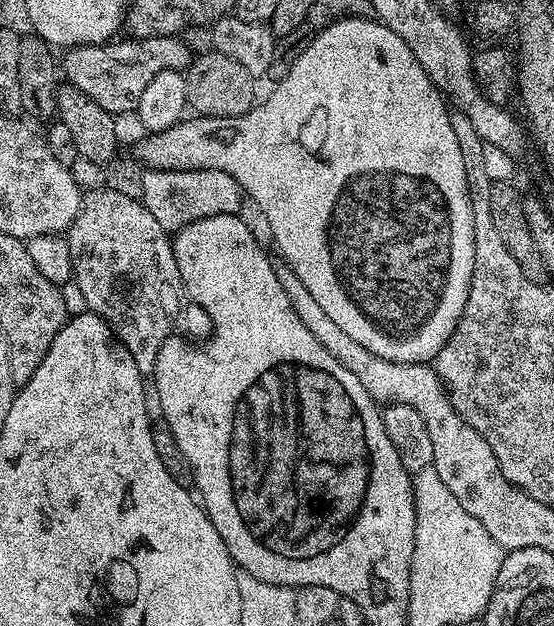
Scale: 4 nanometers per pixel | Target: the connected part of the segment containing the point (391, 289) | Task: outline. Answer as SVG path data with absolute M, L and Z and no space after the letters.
M350 18L339 20L319 29L313 35L310 46L298 54L298 62L275 85L276 89L264 101L253 106L248 113L238 117L206 117L193 115L161 132L144 134L133 146L131 155L145 169L162 171L220 170L230 174L238 182L243 195L256 203L258 211L268 223L268 232L281 252L283 263L298 274L302 286L322 306L322 311L335 322L354 342L366 346L370 354L403 364L427 364L446 346L450 334L462 318L462 310L468 301L470 278L474 270L474 222L472 203L466 186L466 162L462 162L462 149L454 135L452 116L436 83L428 77L424 67L414 58L410 46L375 18L363 20Z

